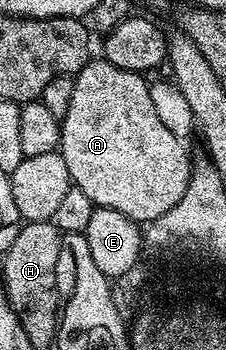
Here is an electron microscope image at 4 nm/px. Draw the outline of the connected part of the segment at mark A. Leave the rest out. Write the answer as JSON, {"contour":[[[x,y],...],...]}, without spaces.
{"contour":[[[90,59],[89,63],[83,65],[73,76],[71,106],[67,106],[67,114],[61,120],[61,147],[59,149],[63,160],[67,164],[67,170],[70,171],[72,187],[83,190],[83,194],[87,194],[87,198],[91,198],[91,202],[96,207],[119,210],[119,214],[138,222],[152,222],[159,219],[163,214],[167,214],[167,210],[171,210],[171,206],[175,206],[179,202],[179,198],[183,198],[183,194],[189,185],[189,174],[191,171],[191,156],[189,160],[188,150],[181,145],[180,138],[165,125],[164,118],[157,113],[157,108],[153,105],[153,96],[149,93],[145,80],[146,77],[142,73],[128,72],[119,66],[115,66],[107,59]]]}

